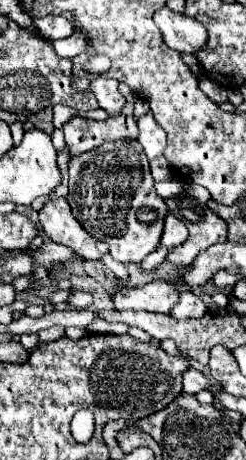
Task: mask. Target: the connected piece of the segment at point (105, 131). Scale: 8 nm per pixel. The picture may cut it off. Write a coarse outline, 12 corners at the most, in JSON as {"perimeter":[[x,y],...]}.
{"perimeter":[[71,116],[63,132],[69,158],[105,142],[137,138],[133,116],[95,122]]}

